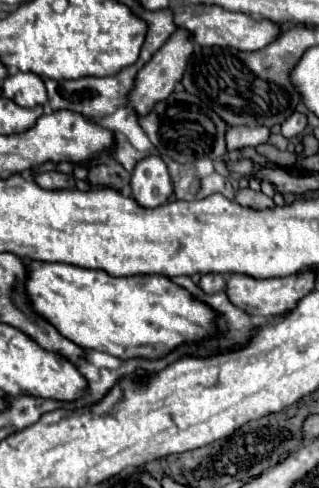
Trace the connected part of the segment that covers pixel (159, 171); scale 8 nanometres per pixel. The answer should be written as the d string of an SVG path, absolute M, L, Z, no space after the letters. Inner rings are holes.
M160 156L142 158L132 172L132 196L144 208L166 204L172 194L172 180Z

